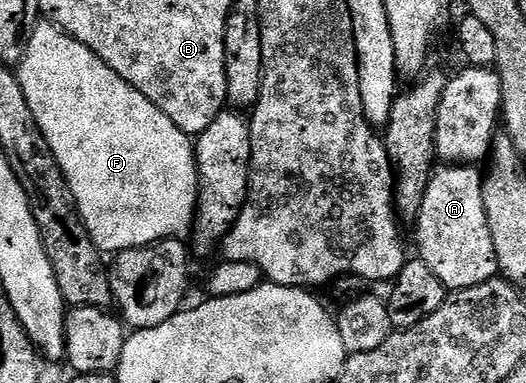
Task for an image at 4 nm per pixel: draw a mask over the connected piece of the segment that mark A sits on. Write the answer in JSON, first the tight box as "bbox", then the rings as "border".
{"bbox":[417,165,500,291],"border":[[[475,165],[436,166],[417,220],[417,226],[419,226],[418,258],[425,260],[429,269],[433,269],[433,273],[437,273],[437,277],[451,291],[481,285],[500,274],[498,255],[494,249],[493,233],[485,207],[485,193],[483,192],[485,175],[482,170],[479,172],[479,169]]]}

